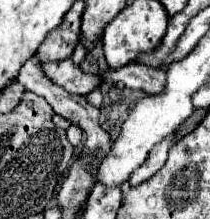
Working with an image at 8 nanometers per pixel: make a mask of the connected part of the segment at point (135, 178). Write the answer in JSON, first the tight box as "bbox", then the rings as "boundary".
{"bbox":[128,130,178,186],"boundary":[[[174,130],[172,134],[168,134],[166,138],[162,138],[162,140],[150,150],[148,160],[130,176],[130,180],[128,180],[130,186],[142,184],[142,180],[148,180],[150,176],[154,176],[154,174],[164,166],[166,156],[168,156],[168,150],[170,150],[170,148],[174,146],[174,142],[176,142],[176,132],[178,132],[178,130]]]}

